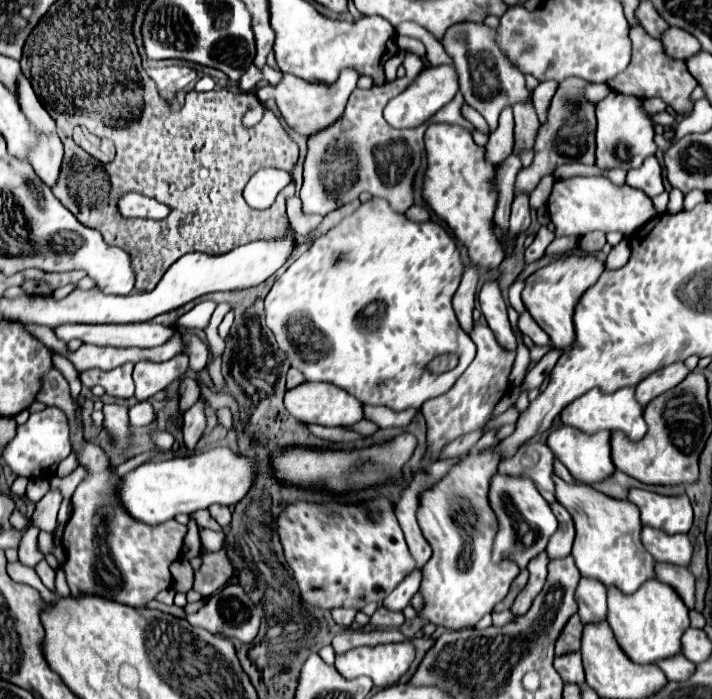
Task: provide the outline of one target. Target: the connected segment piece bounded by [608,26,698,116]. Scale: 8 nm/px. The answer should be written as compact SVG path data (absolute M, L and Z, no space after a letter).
M634 26L630 30L630 38L632 38L632 62L628 66L628 70L624 70L622 74L618 74L616 78L612 78L612 82L608 82L608 86L616 92L624 92L624 94L632 94L636 98L662 98L668 106L672 106L676 110L676 114L684 116L690 114L694 108L694 100L692 90L696 88L696 80L692 78L692 74L686 68L686 62L680 62L676 58L670 58L662 46L660 40L652 38L646 34L644 28Z

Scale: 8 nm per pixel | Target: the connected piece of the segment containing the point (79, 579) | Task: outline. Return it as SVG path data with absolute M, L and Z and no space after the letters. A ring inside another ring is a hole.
M52 368L44 374L42 388L36 394L36 400L46 404L46 406L62 408L68 414L68 418L72 422L72 446L74 446L72 450L78 452L80 466L86 466L90 472L90 476L76 488L74 496L72 496L74 510L72 510L72 518L68 520L64 536L62 536L62 544L66 550L66 562L62 564L62 570L66 574L66 582L70 586L72 596L78 598L78 596L92 594L92 596L100 596L104 600L114 600L114 602L120 602L120 604L126 604L132 608L146 606L150 600L156 598L158 592L172 586L172 576L170 576L168 566L180 558L182 538L184 538L188 528L178 524L176 520L168 520L160 526L144 526L142 522L132 522L132 518L128 518L128 514L120 514L120 506L112 506L112 496L108 494L108 490L112 490L112 482L116 482L116 476L110 472L106 452L96 444L84 442L82 430L76 426L76 418L74 418L76 406L70 398L70 386L68 386L68 380L62 376L60 370Z

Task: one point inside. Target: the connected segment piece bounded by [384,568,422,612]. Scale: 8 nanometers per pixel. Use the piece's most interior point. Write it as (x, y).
(400, 598)

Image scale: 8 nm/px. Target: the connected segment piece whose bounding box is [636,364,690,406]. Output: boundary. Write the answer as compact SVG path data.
M670 364L654 374L650 374L648 378L644 378L638 386L636 386L636 400L640 402L640 406L648 406L648 402L652 398L658 398L660 394L672 390L674 386L678 386L686 376L688 376L688 368L684 364Z

